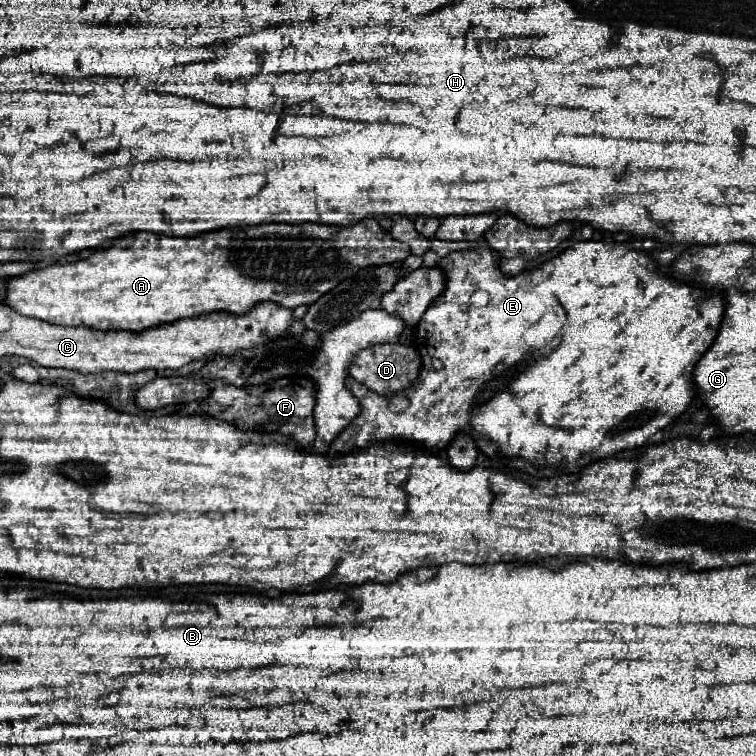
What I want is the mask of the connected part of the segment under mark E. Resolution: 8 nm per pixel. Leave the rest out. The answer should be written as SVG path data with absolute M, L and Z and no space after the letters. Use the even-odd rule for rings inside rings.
M579 241L565 253L545 261L541 267L523 271L521 275L507 277L503 275L497 265L497 255L491 253L491 249L483 243L479 249L471 251L459 251L453 253L451 257L443 257L437 261L437 267L445 273L445 289L441 297L435 299L433 305L423 313L419 325L417 325L417 335L415 335L415 349L421 355L421 371L417 381L409 387L409 409L403 413L391 413L387 407L387 397L377 395L359 381L353 381L347 377L345 385L353 395L361 401L361 413L357 419L333 441L329 447L329 457L337 455L347 455L349 451L365 449L371 447L373 443L387 443L387 441L399 441L399 443L413 443L417 447L423 445L425 451L429 453L439 453L441 449L449 447L453 437L457 433L469 433L469 437L475 441L477 449L485 453L487 457L507 457L507 459L524 459L531 463L533 467L547 467L545 475L535 475L535 477L551 477L548 467L557 467L561 473L579 473L587 465L611 457L619 451L625 449L635 449L641 447L651 435L655 435L659 429L663 429L669 421L673 421L677 415L681 415L691 399L695 397L695 385L691 381L693 369L699 361L699 357L709 349L713 343L719 323L723 317L723 295L705 295L697 287L689 287L683 283L673 281L667 275L659 275L655 261L643 253L643 251L631 251L627 243L603 243L603 241Z

